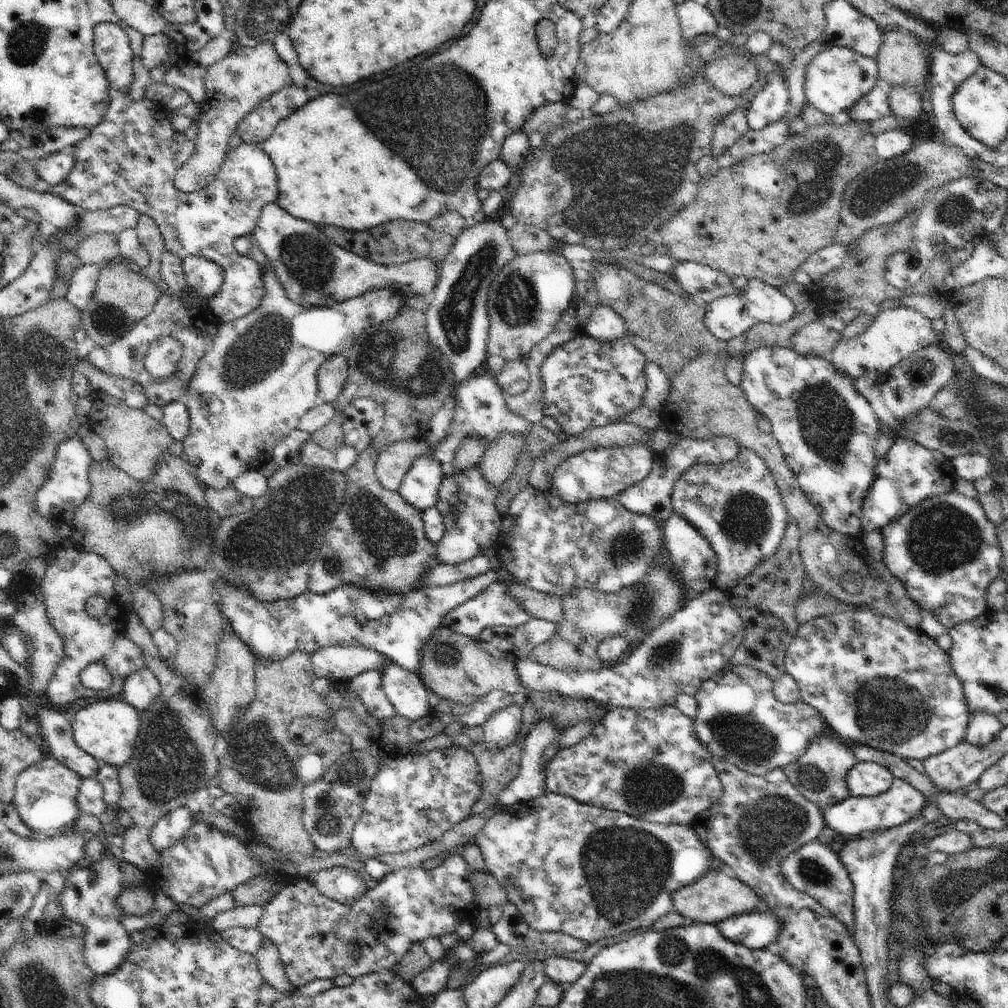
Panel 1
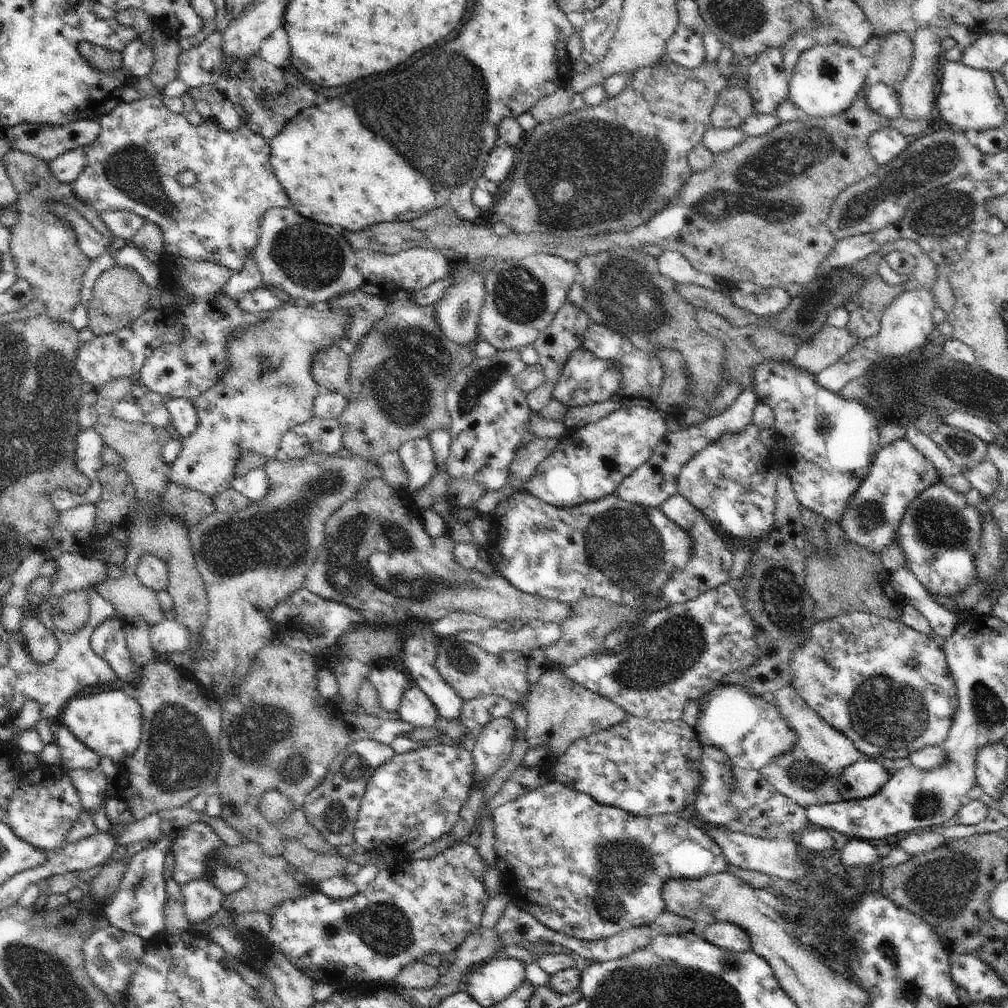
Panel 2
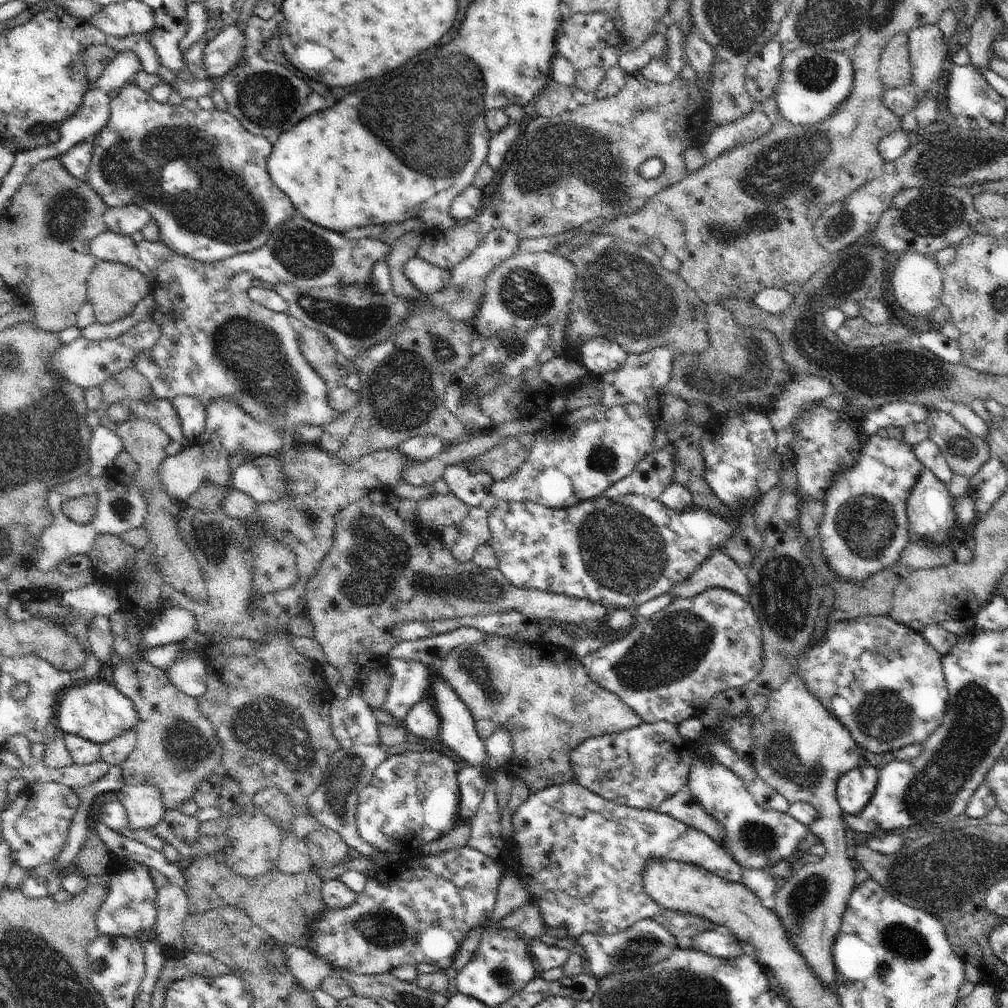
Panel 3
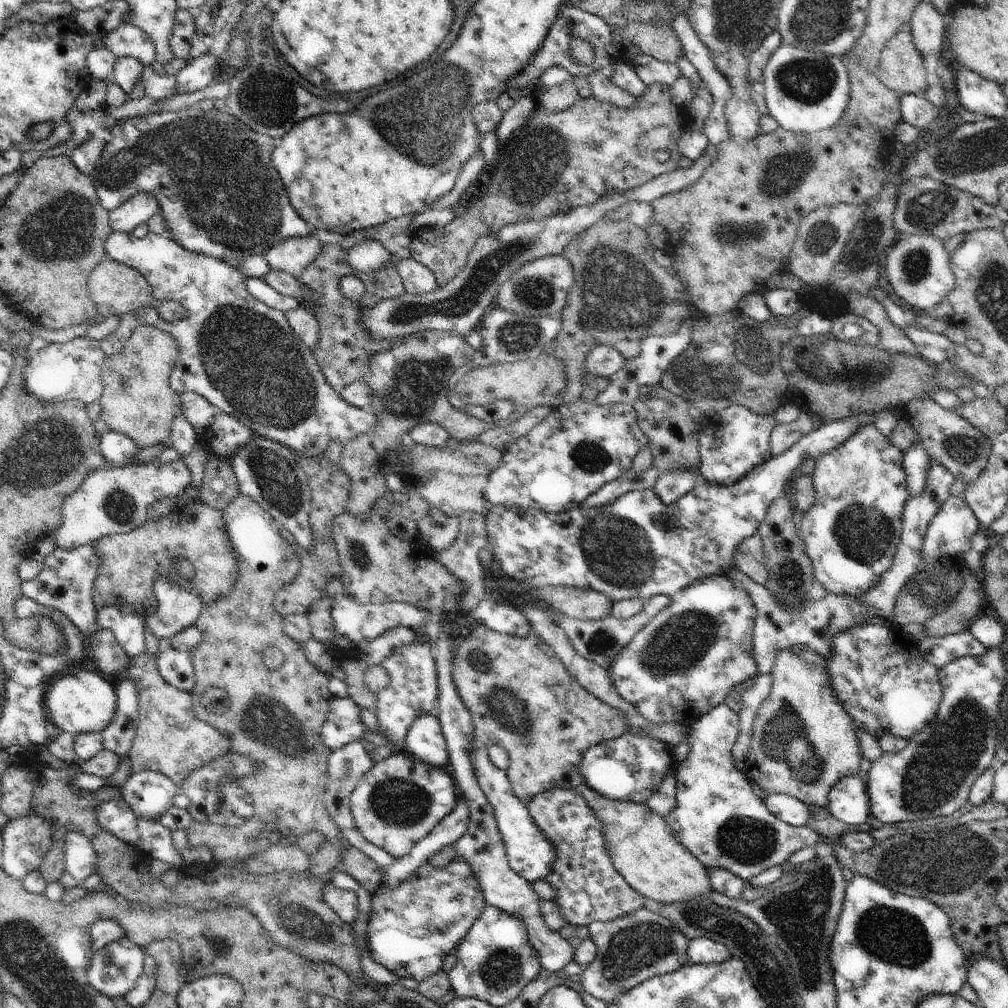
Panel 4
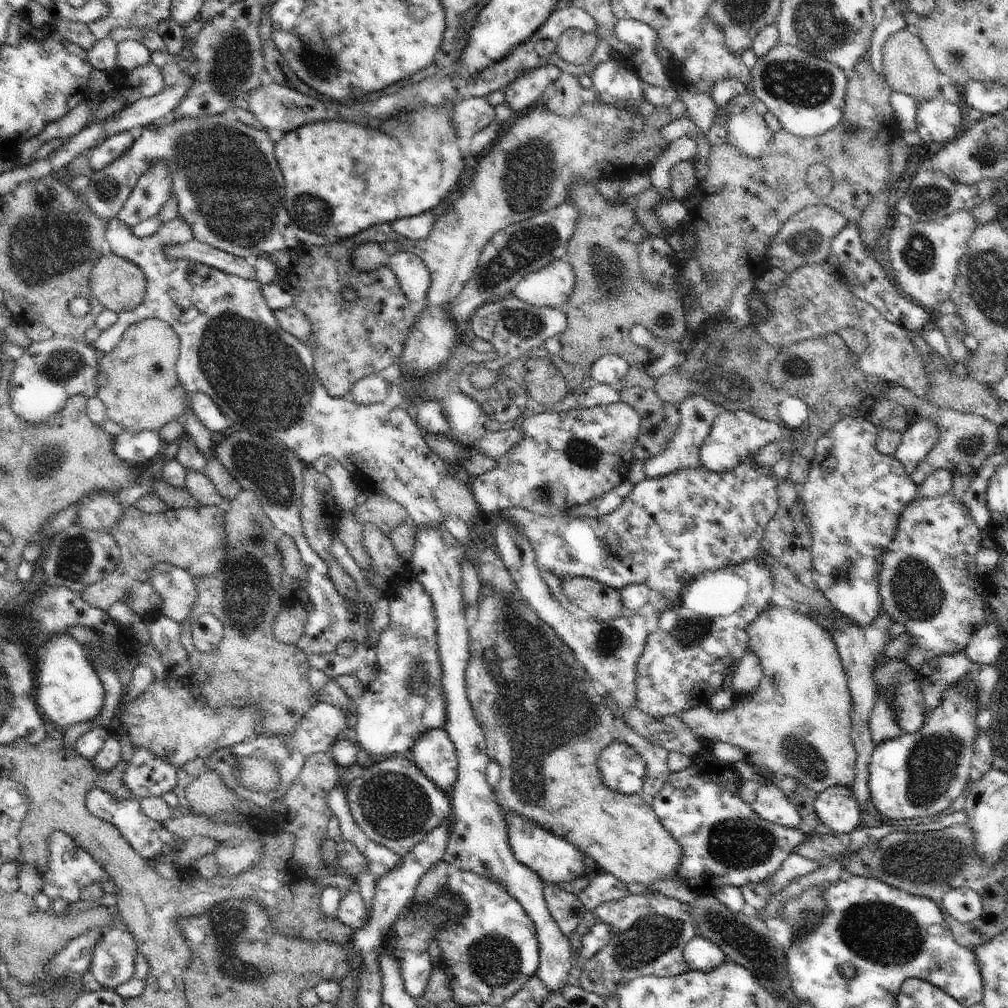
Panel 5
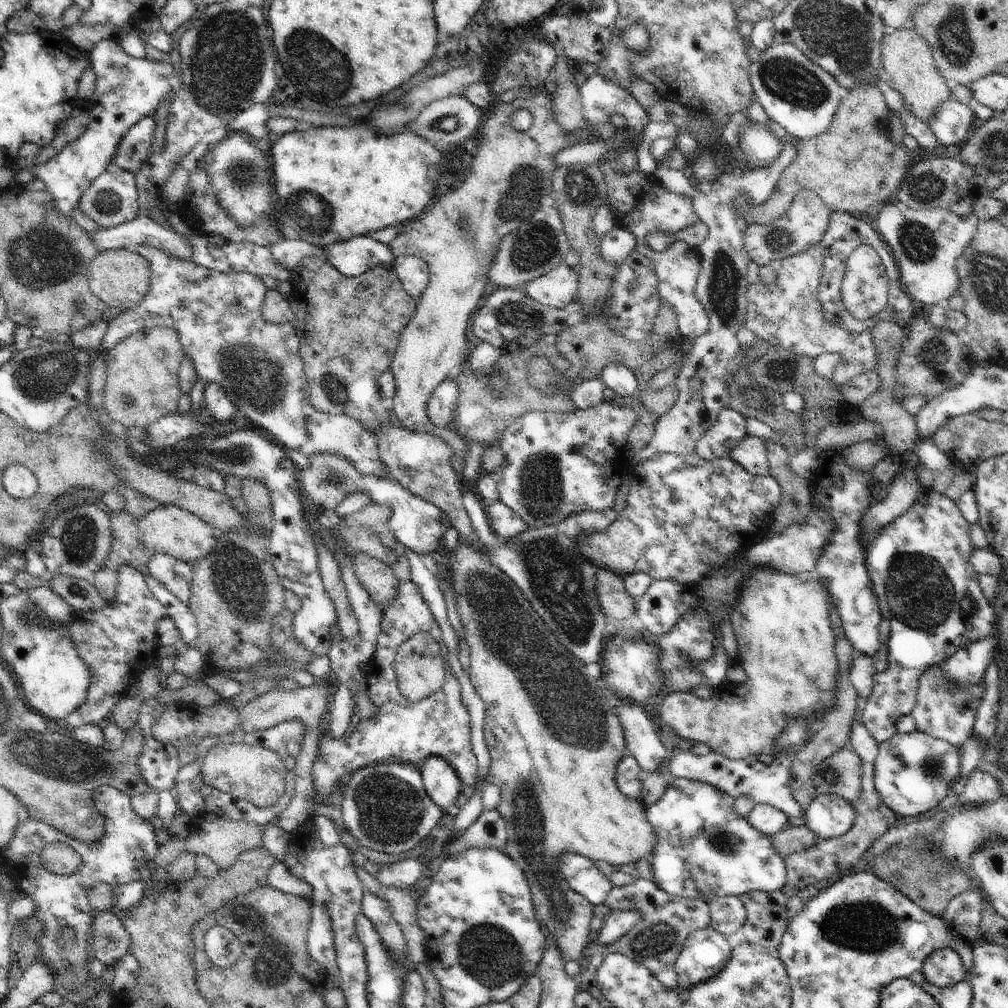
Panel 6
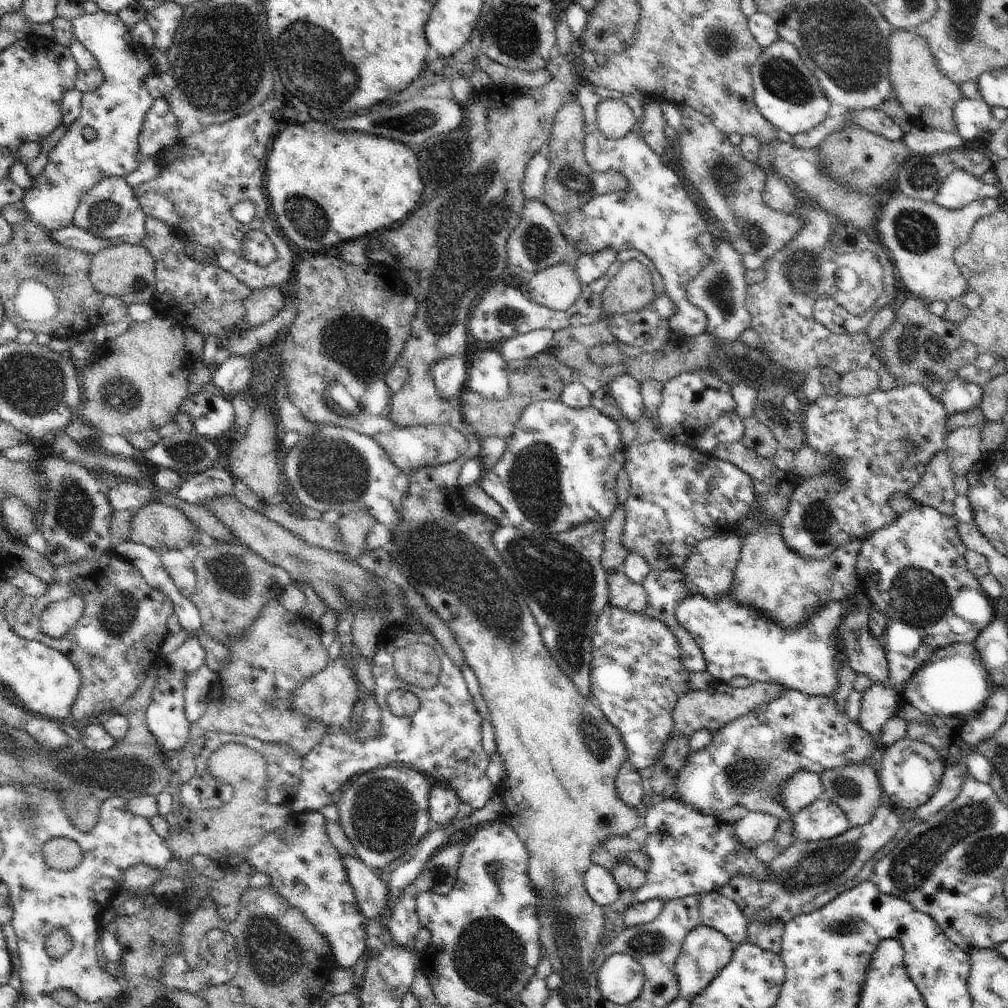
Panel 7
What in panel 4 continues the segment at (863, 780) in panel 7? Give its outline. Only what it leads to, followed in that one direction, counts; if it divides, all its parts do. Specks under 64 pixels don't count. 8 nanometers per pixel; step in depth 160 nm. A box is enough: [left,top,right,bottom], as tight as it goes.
[744,645,865,809]

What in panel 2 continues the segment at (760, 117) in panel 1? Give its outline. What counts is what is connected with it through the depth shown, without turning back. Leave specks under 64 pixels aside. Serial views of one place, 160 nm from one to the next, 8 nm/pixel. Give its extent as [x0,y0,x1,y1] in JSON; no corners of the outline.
[747,48,789,115]

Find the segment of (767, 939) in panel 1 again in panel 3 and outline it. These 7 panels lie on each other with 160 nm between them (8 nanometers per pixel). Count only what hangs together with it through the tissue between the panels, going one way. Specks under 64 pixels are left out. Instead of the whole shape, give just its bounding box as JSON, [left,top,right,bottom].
[692,929,743,959]

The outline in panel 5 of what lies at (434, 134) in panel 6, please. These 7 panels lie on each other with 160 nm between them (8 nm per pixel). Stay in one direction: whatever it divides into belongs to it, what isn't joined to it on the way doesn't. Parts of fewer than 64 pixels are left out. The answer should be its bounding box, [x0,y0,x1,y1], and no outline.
[452,97,495,150]

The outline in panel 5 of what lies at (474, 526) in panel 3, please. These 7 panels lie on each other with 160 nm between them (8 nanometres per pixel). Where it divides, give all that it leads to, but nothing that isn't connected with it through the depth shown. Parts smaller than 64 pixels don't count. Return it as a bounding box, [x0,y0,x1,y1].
[411,522,575,996]

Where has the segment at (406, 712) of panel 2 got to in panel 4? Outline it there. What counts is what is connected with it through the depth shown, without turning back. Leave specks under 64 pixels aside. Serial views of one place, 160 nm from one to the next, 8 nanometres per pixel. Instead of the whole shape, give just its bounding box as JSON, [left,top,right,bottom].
[403,712,447,768]

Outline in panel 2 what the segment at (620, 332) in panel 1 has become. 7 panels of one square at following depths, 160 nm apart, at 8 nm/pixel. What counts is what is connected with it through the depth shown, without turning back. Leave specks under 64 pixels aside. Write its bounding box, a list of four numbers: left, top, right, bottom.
[582,324,623,360]

